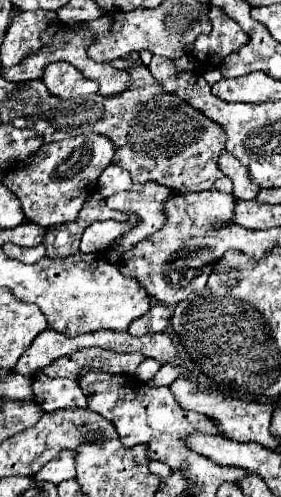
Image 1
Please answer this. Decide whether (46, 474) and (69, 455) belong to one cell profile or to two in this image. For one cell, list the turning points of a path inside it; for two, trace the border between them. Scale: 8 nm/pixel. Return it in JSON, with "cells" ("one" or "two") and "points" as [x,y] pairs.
{"cells":"one","points":[[47,474]]}

